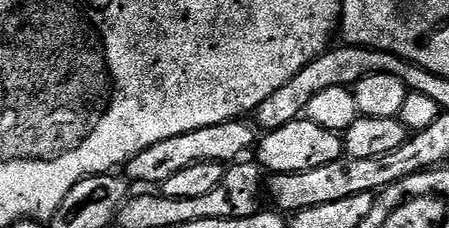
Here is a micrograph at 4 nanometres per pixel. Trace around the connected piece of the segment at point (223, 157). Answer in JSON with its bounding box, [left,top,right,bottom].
[126,118,258,185]

